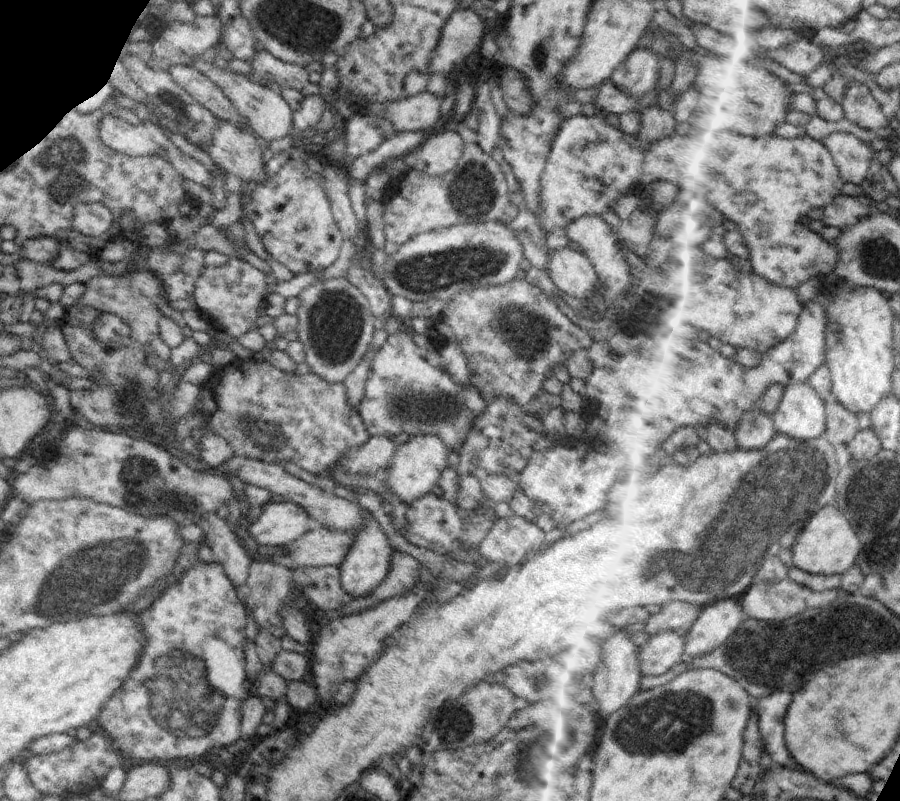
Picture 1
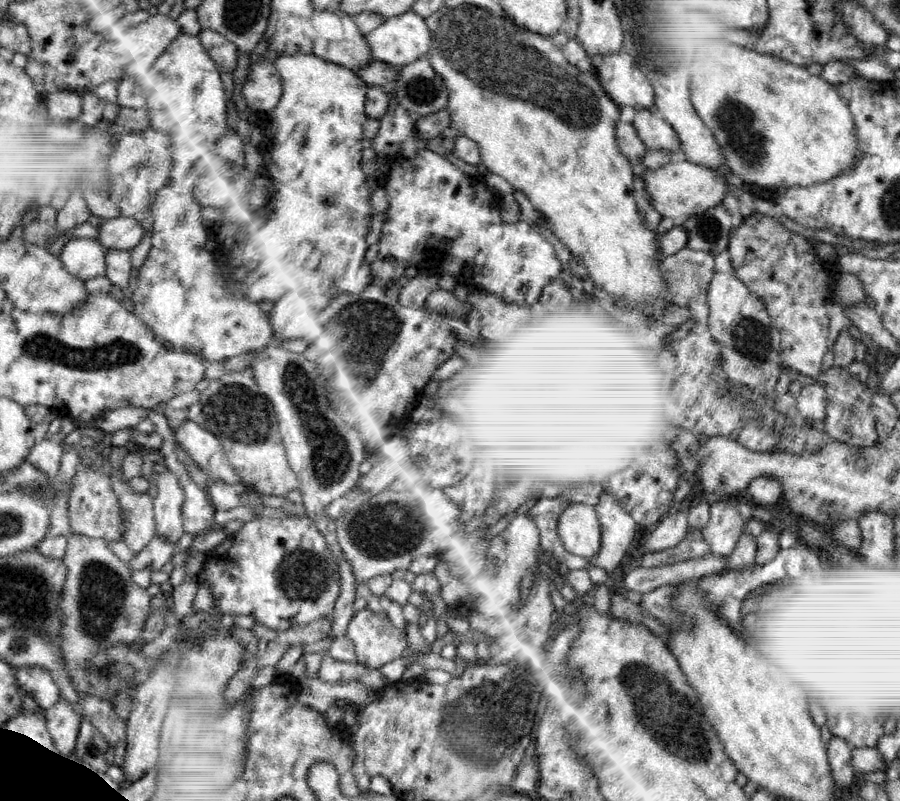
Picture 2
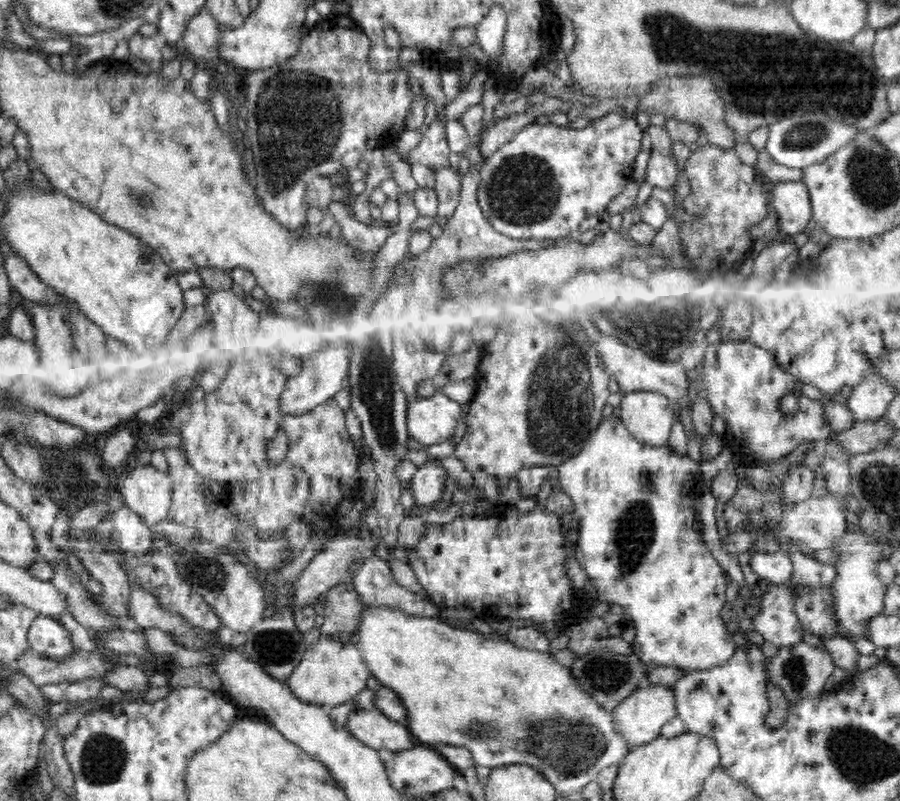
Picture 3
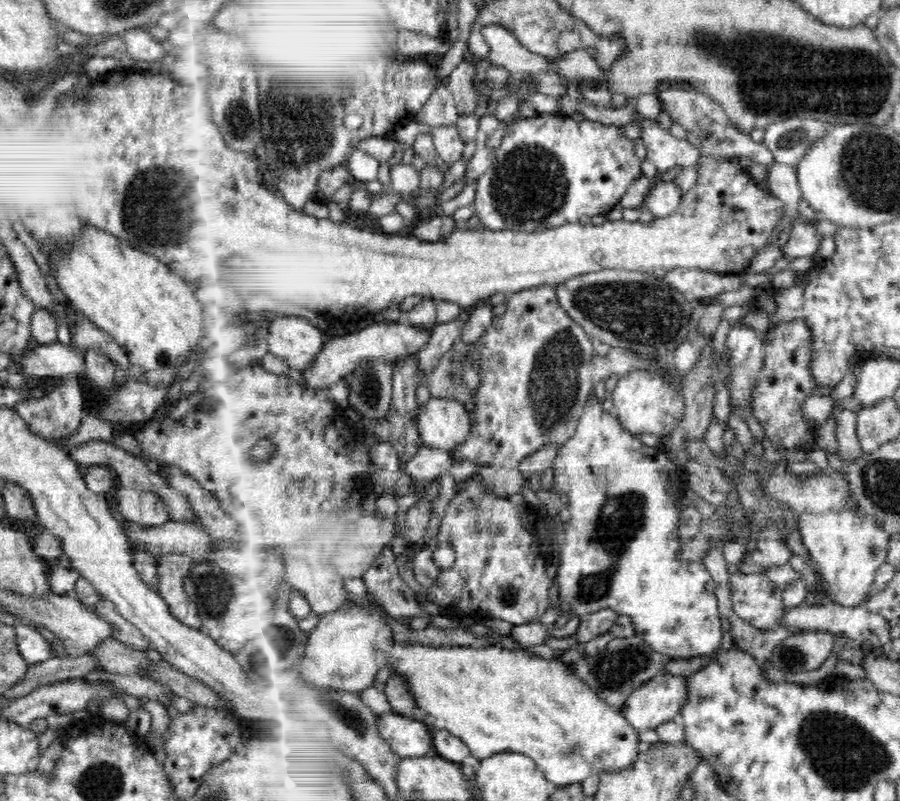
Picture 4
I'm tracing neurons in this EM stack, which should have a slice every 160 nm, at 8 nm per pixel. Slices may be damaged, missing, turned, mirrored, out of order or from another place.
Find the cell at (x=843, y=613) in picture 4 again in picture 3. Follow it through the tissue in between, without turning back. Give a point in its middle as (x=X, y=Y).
(x=885, y=631)

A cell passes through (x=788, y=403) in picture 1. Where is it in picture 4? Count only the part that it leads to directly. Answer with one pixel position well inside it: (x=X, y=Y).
(x=661, y=700)

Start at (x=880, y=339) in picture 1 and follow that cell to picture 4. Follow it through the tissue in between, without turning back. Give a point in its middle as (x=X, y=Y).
(x=635, y=795)

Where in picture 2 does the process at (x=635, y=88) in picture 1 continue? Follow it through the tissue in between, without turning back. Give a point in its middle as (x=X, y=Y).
(x=85, y=258)

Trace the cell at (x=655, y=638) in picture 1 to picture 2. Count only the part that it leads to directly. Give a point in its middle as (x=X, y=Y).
(x=654, y=131)

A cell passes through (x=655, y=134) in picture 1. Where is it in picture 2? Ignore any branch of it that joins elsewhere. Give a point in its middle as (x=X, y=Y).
(x=121, y=232)

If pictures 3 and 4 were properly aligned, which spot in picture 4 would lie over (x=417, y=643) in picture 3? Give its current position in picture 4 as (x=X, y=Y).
(x=409, y=637)

